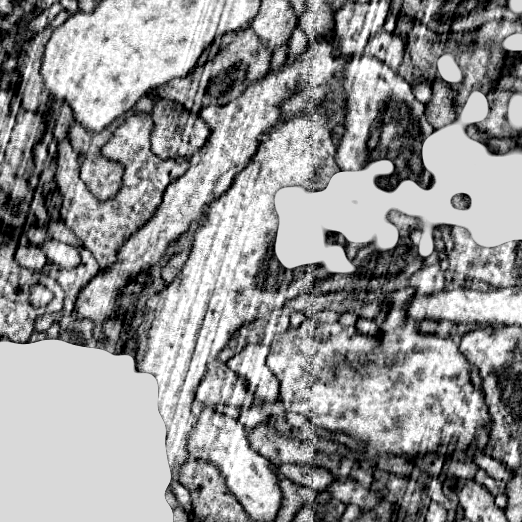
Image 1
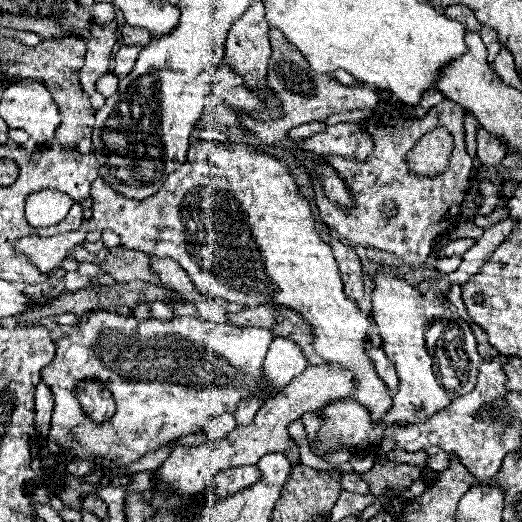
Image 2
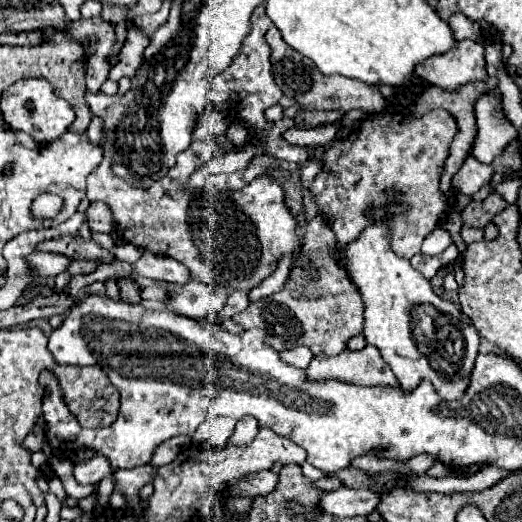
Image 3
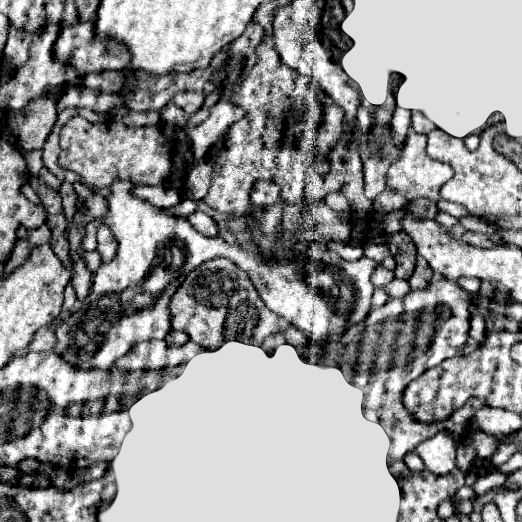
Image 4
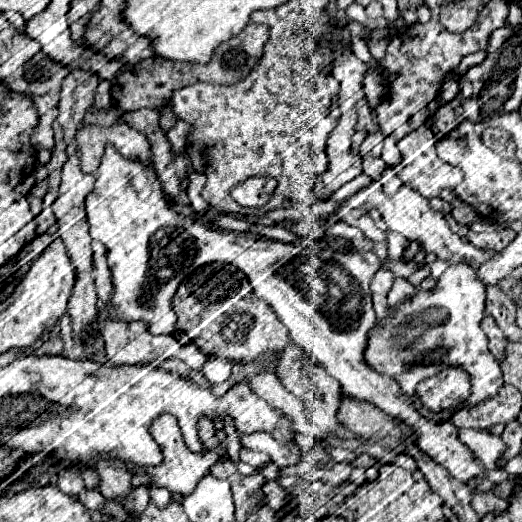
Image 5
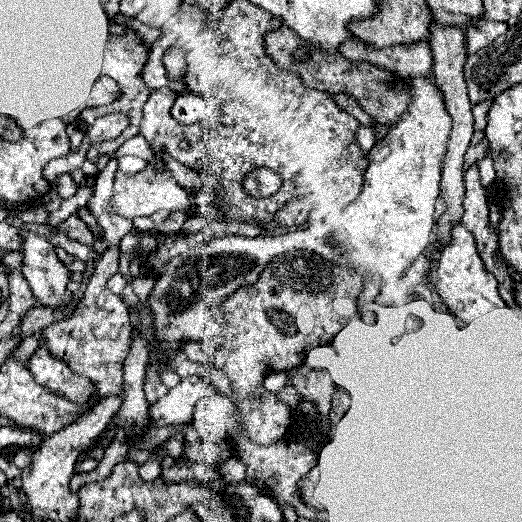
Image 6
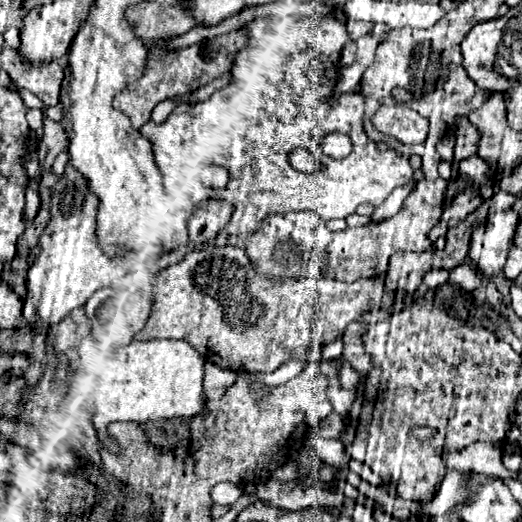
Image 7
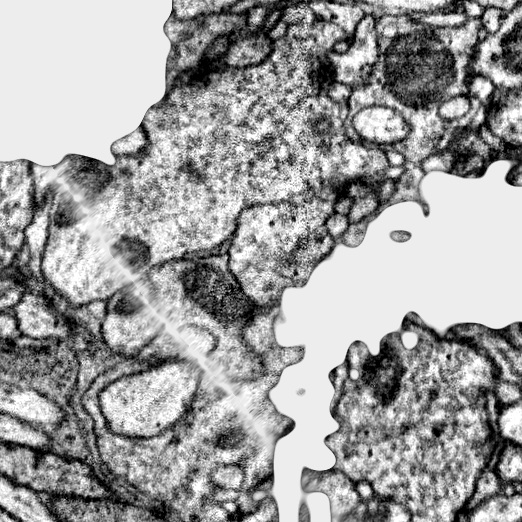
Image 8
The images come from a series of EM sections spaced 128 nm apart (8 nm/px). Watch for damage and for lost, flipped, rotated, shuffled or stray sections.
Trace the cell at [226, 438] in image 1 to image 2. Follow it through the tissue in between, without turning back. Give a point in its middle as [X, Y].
[242, 521]

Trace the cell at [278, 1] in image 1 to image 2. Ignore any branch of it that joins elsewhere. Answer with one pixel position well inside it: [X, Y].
[246, 53]

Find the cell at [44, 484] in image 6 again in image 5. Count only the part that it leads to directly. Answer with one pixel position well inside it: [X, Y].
[127, 209]

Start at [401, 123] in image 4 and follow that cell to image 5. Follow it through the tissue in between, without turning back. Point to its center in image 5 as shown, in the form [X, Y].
[391, 155]

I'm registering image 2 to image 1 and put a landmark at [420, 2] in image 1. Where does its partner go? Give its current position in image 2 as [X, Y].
[101, 2]

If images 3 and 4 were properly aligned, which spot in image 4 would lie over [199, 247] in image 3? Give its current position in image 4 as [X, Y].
[322, 247]

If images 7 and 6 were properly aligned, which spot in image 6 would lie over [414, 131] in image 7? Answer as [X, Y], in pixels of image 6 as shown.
[106, 134]

